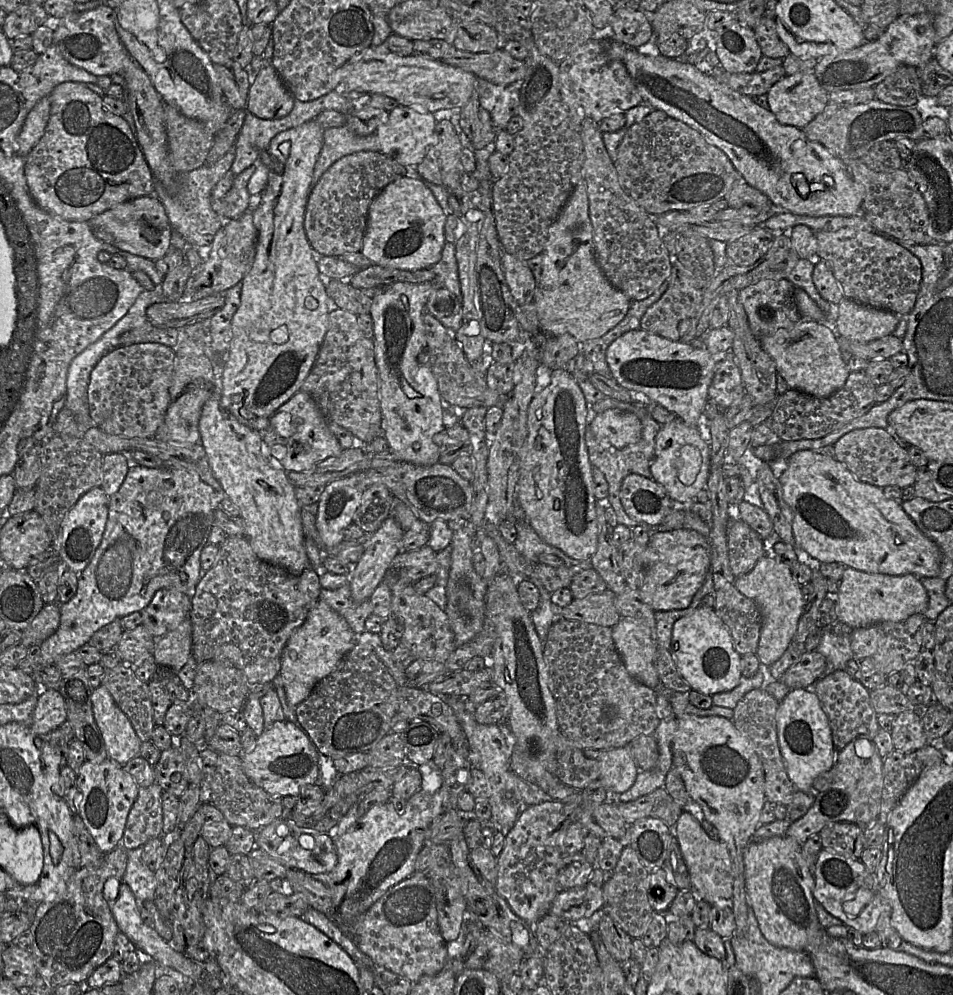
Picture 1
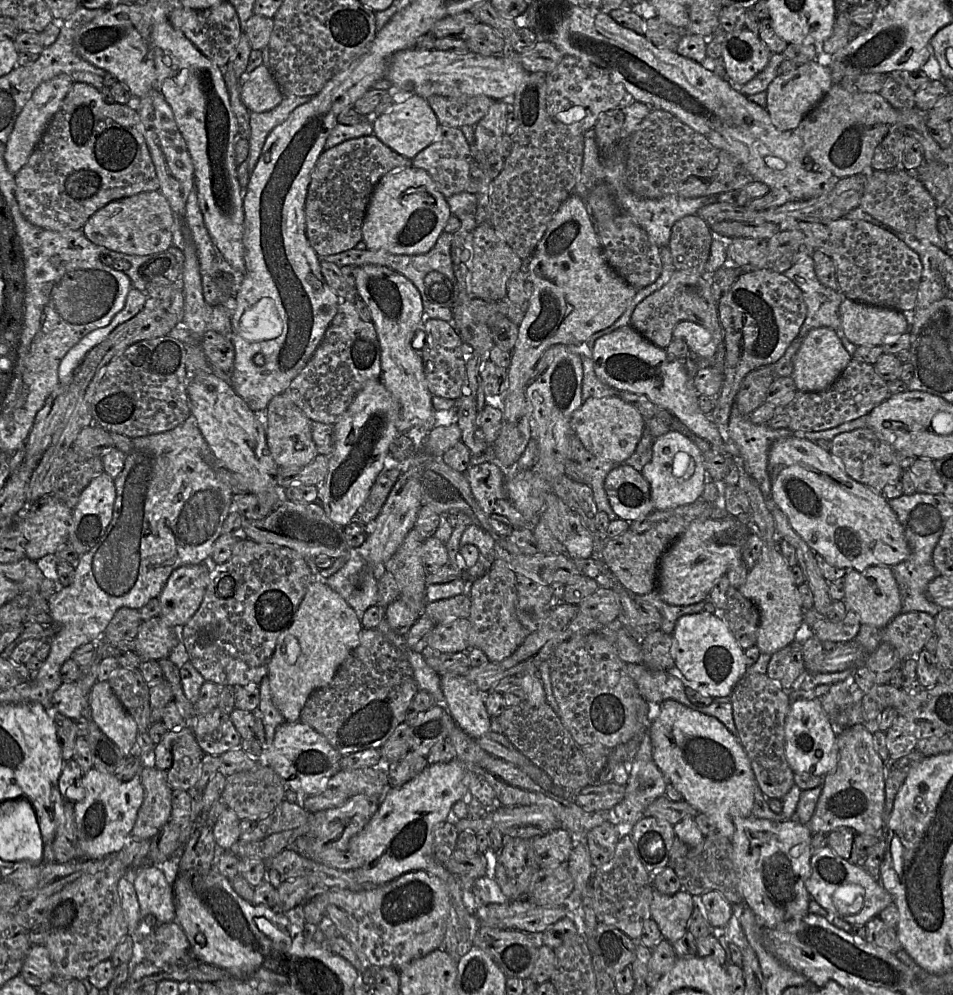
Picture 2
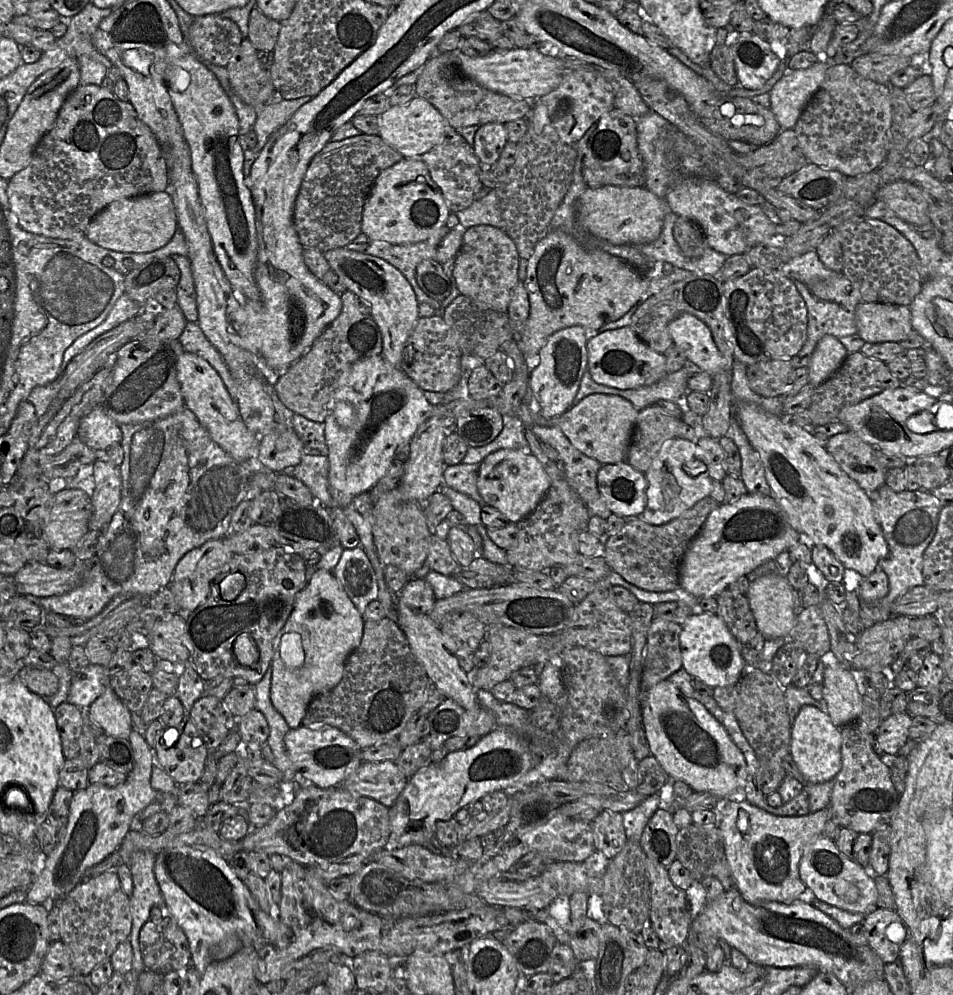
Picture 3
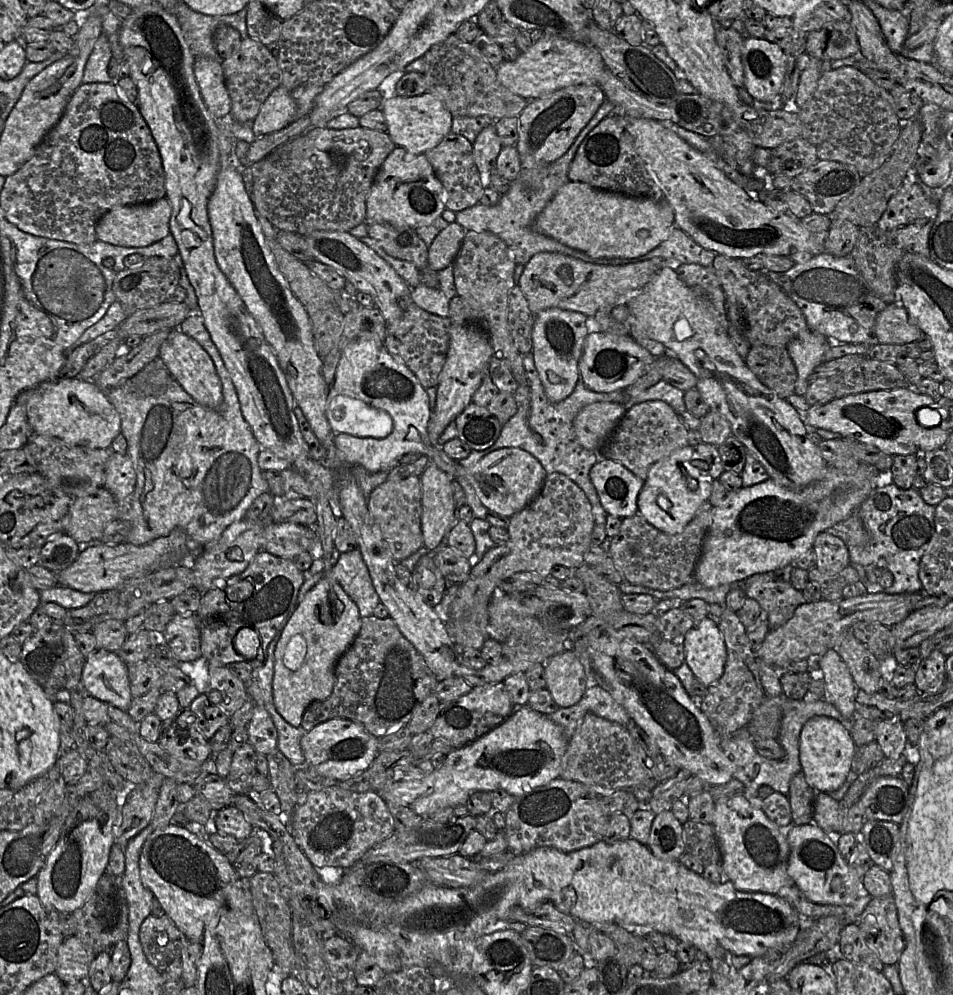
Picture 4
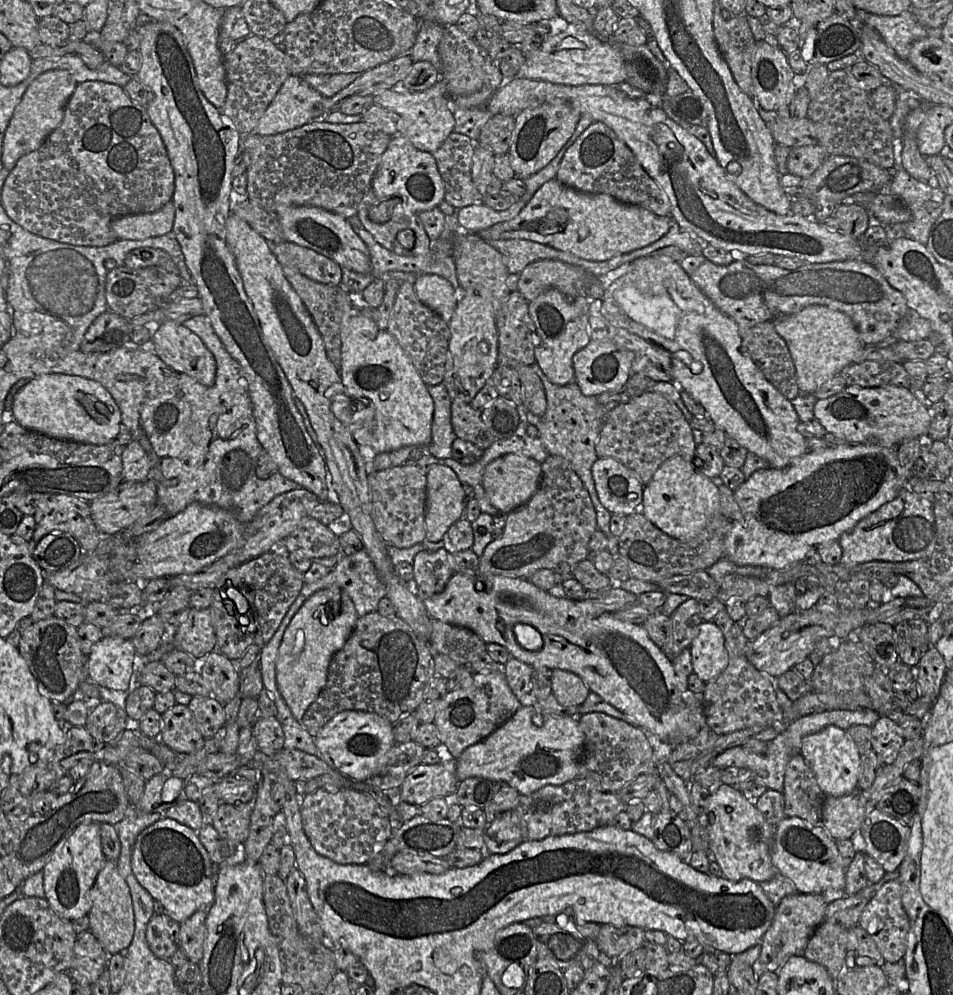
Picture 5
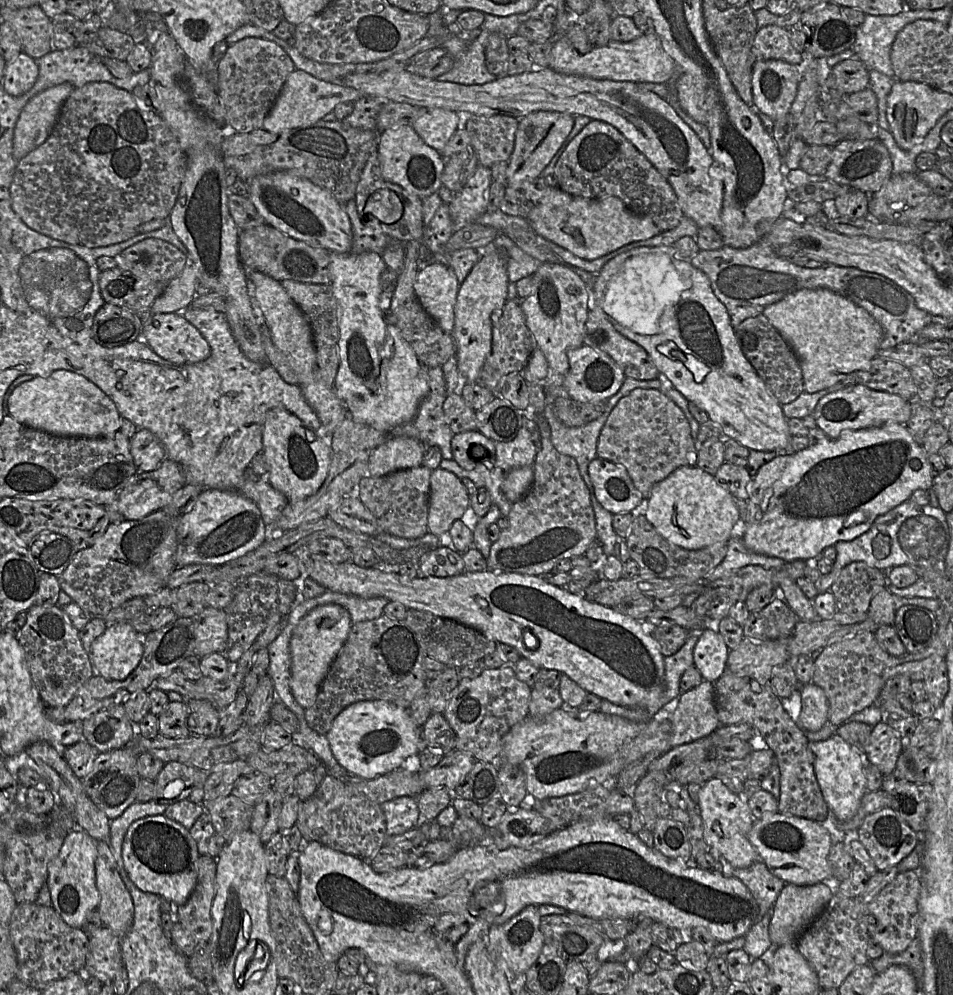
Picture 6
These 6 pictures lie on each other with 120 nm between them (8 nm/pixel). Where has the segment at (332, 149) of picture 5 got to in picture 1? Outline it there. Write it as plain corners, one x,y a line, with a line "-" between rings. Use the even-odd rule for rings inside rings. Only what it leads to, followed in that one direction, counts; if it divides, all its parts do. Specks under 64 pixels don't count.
375,151
349,154
331,165
310,190
304,215
306,236
316,255
338,257
345,253
361,251
371,202
389,183
408,175
411,169
414,168
407,168
393,158

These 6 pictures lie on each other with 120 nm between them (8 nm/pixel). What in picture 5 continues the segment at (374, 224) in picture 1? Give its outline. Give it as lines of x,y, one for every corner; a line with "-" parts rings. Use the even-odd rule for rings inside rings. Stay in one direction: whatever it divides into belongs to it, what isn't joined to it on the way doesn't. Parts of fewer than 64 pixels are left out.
403,135
392,136
382,154
371,188
379,199
399,198
410,210
422,211
439,207
445,200
445,189
432,153
415,148

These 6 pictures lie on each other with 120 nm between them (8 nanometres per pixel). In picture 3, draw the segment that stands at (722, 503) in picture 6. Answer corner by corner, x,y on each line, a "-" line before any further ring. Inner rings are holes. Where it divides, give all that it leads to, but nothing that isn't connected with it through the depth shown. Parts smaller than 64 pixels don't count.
680,437
674,438
663,445
644,476
647,480
646,504
643,512
637,518
655,526
666,524
679,517
698,501
710,496
712,490
713,479
708,474
702,450
697,444
-
695,461
703,462
704,472
693,476
687,472
687,467
689,471
697,471
699,468
696,466

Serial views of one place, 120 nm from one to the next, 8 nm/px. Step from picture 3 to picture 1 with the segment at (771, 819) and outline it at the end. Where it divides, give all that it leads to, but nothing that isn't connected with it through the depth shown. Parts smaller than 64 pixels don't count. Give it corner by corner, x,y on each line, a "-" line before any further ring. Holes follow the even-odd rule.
786,835
771,837
759,842
751,841
744,851
745,889
763,936
774,946
794,951
808,951
814,936
822,928
812,891
814,877
802,856
801,845

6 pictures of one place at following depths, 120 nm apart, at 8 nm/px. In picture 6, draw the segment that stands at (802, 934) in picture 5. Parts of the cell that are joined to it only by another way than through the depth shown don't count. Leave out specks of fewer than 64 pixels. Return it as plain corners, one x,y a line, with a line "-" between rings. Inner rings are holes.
823,882
800,886
786,884
772,907
772,916
769,925
769,937
774,948
795,944
799,936
822,913
832,897
831,890

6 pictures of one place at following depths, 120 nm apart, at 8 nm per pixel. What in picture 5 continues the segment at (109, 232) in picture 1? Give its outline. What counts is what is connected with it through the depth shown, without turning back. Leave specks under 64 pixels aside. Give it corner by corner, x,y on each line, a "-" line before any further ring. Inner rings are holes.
172,200
151,213
124,215
111,222
116,240
143,240
172,231
175,209

